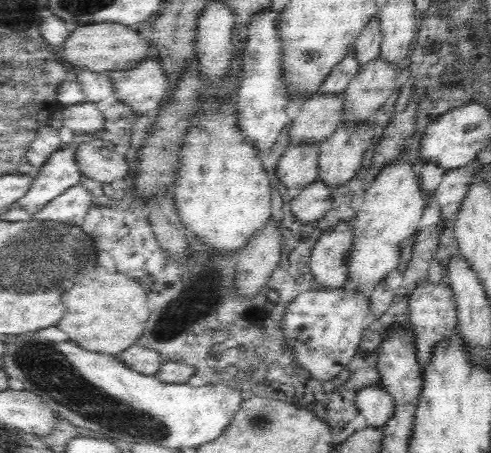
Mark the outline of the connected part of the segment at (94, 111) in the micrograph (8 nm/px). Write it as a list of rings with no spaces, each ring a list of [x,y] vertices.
[[[83,101],[61,110],[62,121],[77,137],[86,138],[91,132],[103,130],[104,118],[94,102]]]

